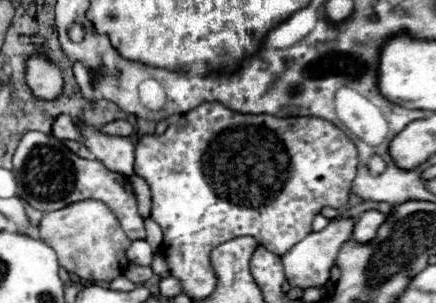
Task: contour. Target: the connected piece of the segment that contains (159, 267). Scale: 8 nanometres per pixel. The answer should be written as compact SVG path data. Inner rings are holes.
M156 254L156 256L154 256L152 270L154 270L154 274L158 274L158 276L168 276L168 274L170 274L170 266L168 266L168 262L166 262L166 258L164 258L162 254Z

